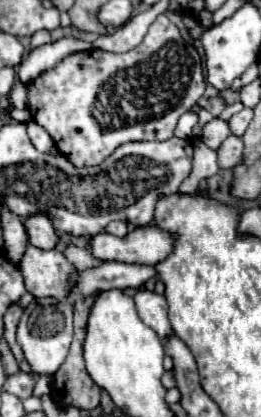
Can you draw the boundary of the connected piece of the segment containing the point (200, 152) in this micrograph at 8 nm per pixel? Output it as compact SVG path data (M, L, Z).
M195 140L195 154L193 154L193 172L189 174L189 178L181 184L179 194L193 194L199 180L213 176L219 172L219 164L217 164L217 152L207 148L201 140Z

